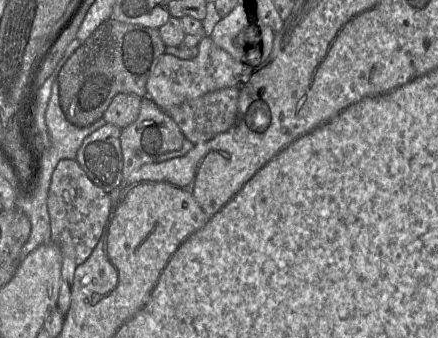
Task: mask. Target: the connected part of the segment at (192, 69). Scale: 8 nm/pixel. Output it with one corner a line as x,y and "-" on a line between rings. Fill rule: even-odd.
206,36
199,42
198,55
194,59
181,59
173,54
163,54
151,73
147,81
147,96
162,110
171,109
182,103
199,98
207,93
217,91
224,88
237,88
241,90
250,80
253,71
260,68
251,68
236,61
228,52
218,47
210,38

